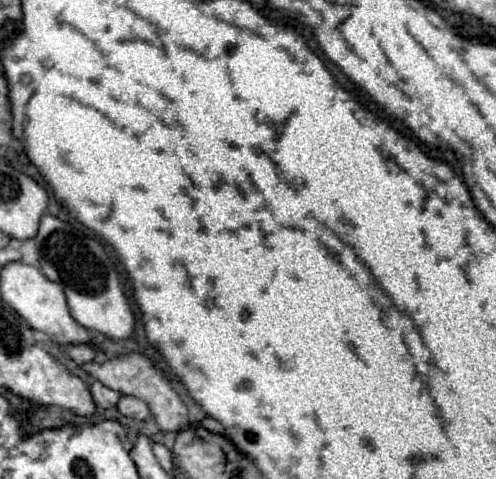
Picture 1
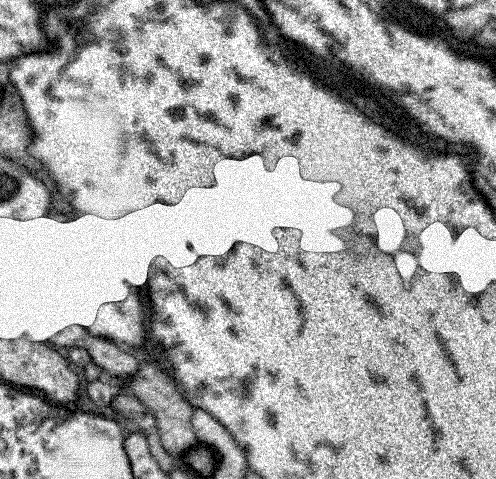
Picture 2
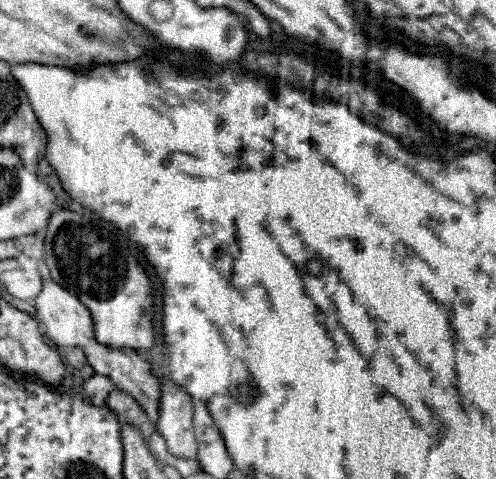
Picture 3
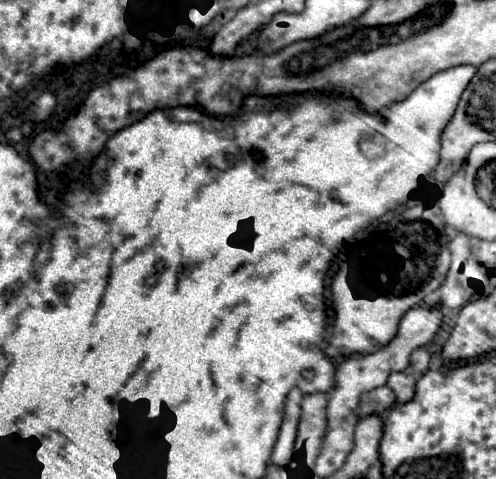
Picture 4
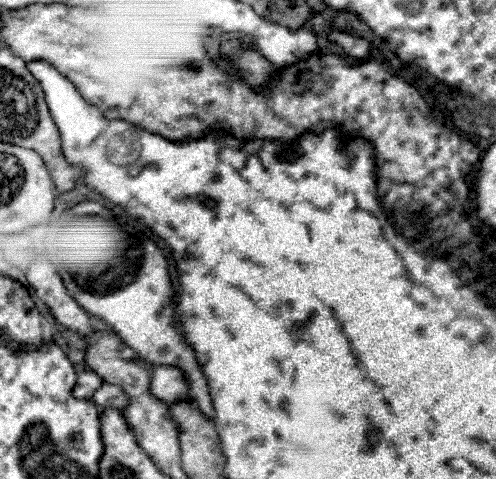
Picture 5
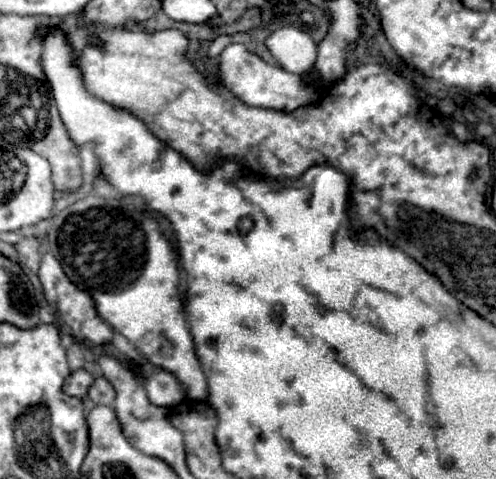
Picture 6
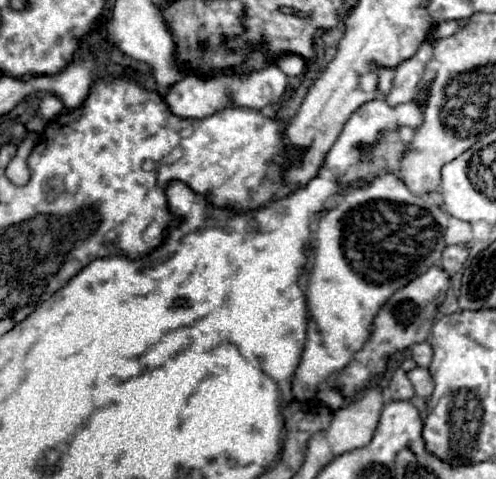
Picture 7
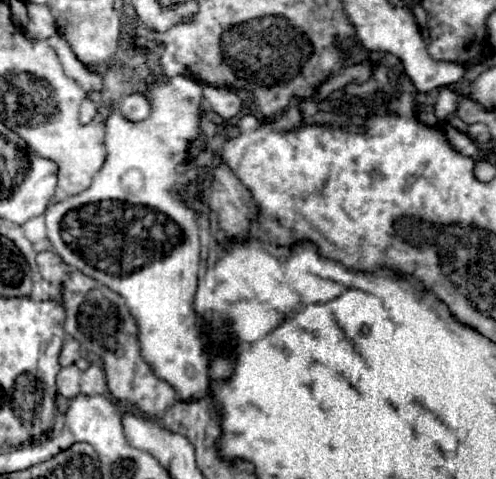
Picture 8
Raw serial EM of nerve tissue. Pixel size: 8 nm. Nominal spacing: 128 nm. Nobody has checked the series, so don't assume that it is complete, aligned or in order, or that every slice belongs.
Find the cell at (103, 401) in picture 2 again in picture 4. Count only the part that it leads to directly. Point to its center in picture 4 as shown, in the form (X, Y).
(403, 386)

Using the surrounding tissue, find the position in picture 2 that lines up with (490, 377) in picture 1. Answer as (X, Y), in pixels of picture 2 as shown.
(490, 377)

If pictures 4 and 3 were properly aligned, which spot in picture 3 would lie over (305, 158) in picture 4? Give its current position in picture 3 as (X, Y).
(190, 158)

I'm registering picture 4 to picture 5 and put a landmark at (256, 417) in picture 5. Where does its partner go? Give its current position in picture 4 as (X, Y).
(239, 417)

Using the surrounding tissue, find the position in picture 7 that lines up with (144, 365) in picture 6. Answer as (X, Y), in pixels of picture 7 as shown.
(351, 365)

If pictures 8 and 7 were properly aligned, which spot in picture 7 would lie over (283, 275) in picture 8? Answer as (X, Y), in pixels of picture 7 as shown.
(212, 275)

